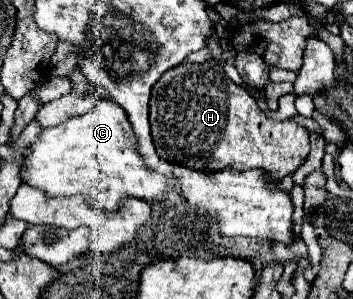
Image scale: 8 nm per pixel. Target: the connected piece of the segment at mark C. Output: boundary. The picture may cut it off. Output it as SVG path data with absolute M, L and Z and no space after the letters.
M109 99L99 101L91 111L71 117L57 127L43 129L39 141L31 143L29 149L31 153L25 155L19 177L51 197L85 195L95 207L115 211L121 199L137 197L151 201L167 189L165 175L145 169L141 155L137 155L137 141L125 111Z

